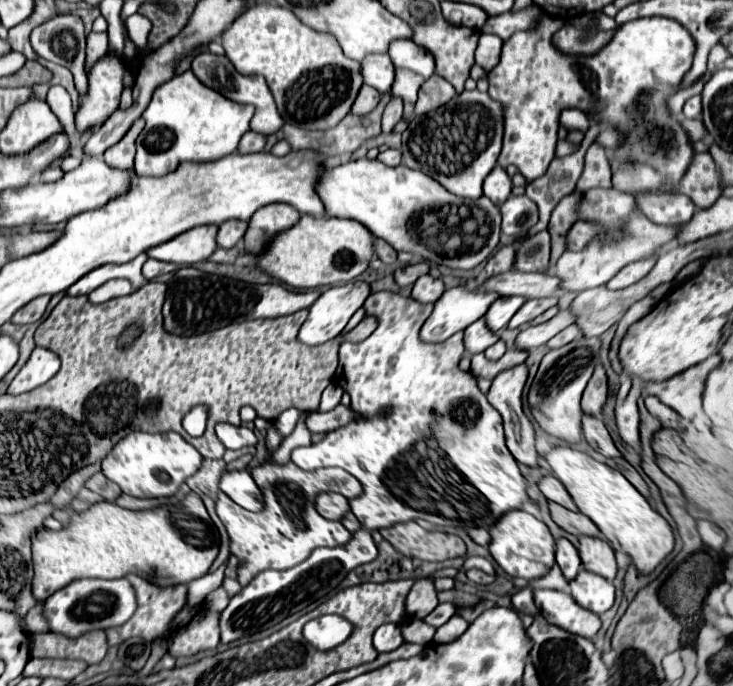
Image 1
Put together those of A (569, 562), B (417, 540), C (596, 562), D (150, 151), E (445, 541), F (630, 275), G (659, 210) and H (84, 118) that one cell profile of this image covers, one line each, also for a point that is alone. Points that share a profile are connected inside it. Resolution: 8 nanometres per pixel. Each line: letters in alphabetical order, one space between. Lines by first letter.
A
B E
C
D
F
G
H

